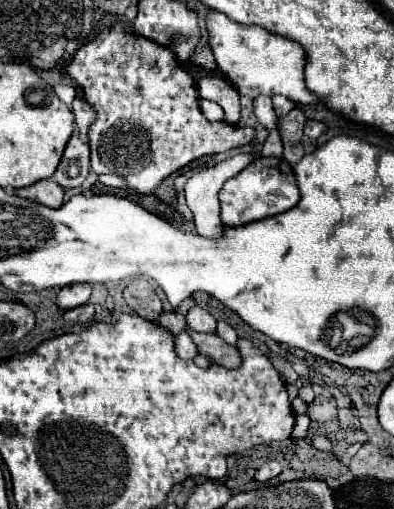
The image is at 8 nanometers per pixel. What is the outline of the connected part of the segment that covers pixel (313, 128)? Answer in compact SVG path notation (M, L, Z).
M308 120L308 122L306 122L304 134L306 134L308 138L318 138L318 136L322 136L324 132L326 132L326 126L324 126L322 122L314 122L314 120Z

